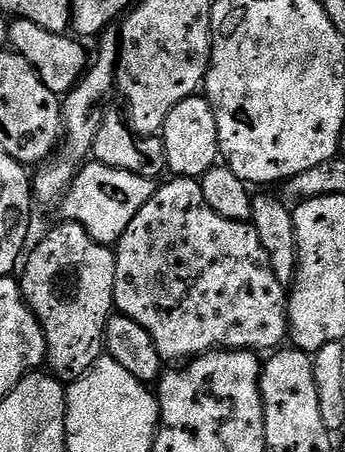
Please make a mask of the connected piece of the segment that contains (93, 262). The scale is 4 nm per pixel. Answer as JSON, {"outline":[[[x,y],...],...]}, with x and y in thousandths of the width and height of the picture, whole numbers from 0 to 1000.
{"outline":[[[220,489],[171,493],[96,551],[64,588],[67,657],[125,726],[145,832],[203,847],[301,788],[310,708],[333,684],[333,551],[272,533]]]}

